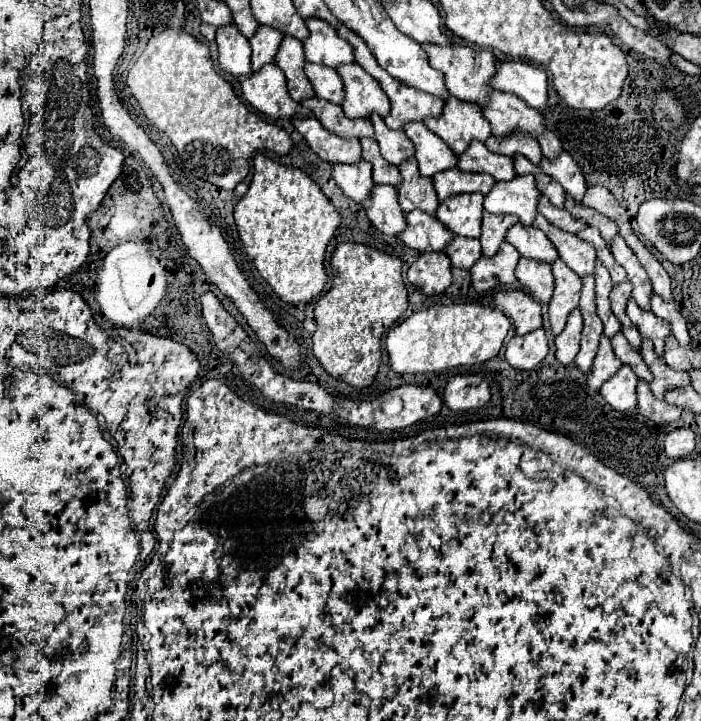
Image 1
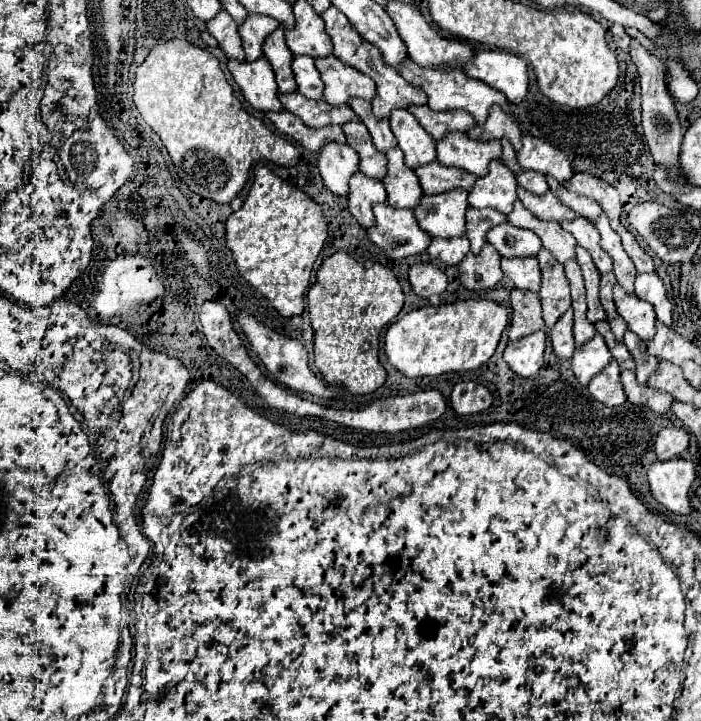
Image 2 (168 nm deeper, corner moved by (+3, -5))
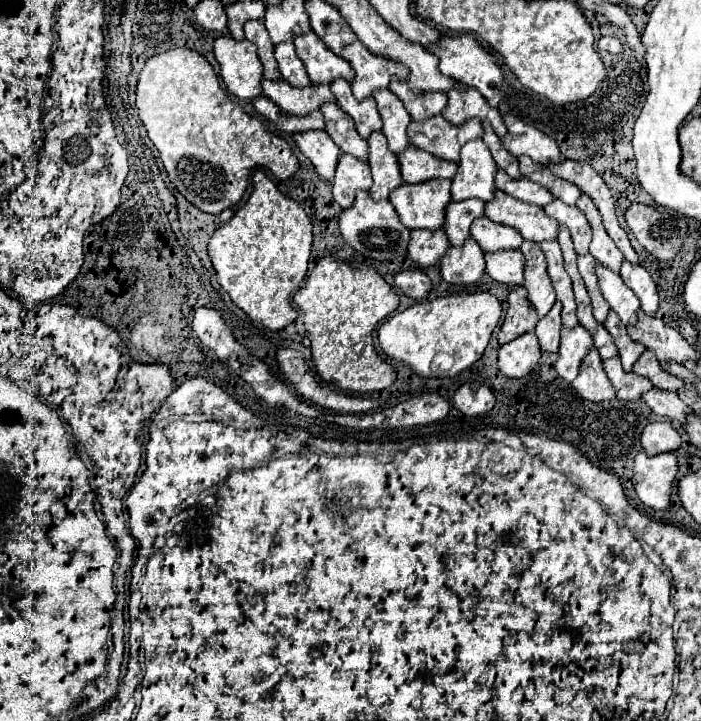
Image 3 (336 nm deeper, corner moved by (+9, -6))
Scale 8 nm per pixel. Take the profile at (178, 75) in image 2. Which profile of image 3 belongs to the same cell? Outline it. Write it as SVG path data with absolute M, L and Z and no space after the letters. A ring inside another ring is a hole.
M175 47L145 63L137 83L137 109L171 183L205 213L219 215L223 209L235 207L253 169L269 169L279 181L291 179L299 169L299 159L289 143L243 111L221 89L205 57L193 49Z

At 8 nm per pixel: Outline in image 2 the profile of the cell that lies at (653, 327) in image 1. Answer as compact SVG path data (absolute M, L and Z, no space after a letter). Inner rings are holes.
M615 284L613 298L617 312L623 316L629 330L633 330L643 342L651 340L651 336L655 336L655 322L657 322L651 304L643 302L635 294L627 294L619 284Z

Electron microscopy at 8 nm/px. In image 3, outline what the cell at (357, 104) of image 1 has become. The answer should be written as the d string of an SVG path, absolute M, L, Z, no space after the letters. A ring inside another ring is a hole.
M313 31L295 37L293 43L297 49L297 57L303 61L313 83L331 83L337 77L353 81L355 73L351 65L345 59L337 57Z

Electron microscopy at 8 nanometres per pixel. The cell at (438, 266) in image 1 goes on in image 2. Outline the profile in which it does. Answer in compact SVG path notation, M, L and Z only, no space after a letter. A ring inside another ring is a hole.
M417 262L409 268L409 284L417 296L429 298L431 294L445 292L447 276L431 262Z

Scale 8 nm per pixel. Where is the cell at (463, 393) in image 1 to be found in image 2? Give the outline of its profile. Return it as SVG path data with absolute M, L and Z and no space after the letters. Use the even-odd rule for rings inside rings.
M471 380L455 384L453 392L449 396L449 404L461 416L483 412L491 406L491 402L493 402L491 392L485 386L481 386L477 382L471 382Z

